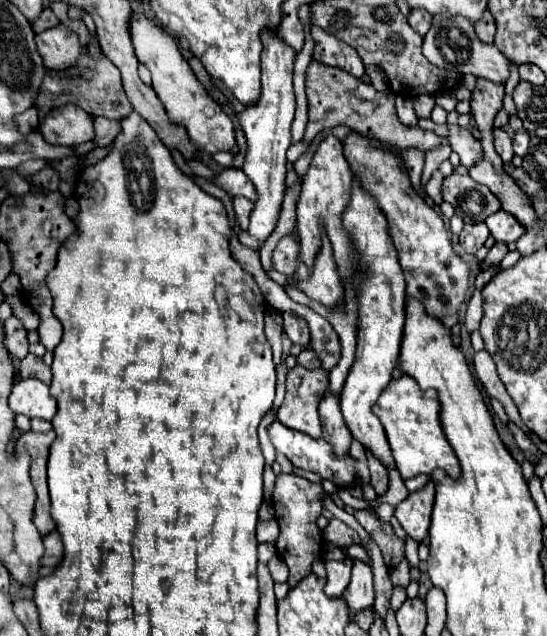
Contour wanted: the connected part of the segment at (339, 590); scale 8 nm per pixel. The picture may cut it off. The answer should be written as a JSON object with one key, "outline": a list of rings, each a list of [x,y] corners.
{"outline":[[[344,558],[342,562],[330,560],[326,562],[328,582],[326,582],[326,596],[330,598],[342,598],[346,586],[350,584],[350,572],[352,572],[352,558]]]}

